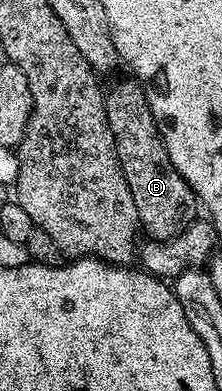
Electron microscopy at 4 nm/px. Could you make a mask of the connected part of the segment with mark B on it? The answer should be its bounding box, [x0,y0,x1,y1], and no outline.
[103,78,196,240]

